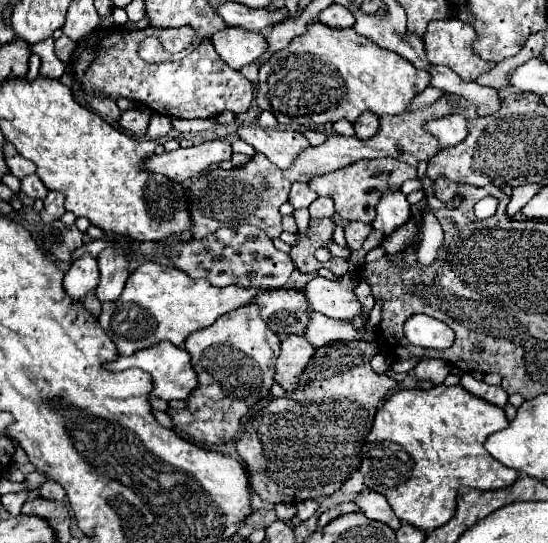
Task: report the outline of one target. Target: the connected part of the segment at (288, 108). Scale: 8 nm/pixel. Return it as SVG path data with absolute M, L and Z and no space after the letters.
M311 23L305 35L299 35L291 41L287 49L281 49L271 55L267 63L259 67L259 87L257 87L257 105L265 111L271 111L279 125L325 125L345 119L355 123L363 111L373 111L377 117L405 113L411 101L427 89L431 77L425 71L419 71L405 57L395 51L381 49L379 45L357 35L355 29L331 29L323 23Z

